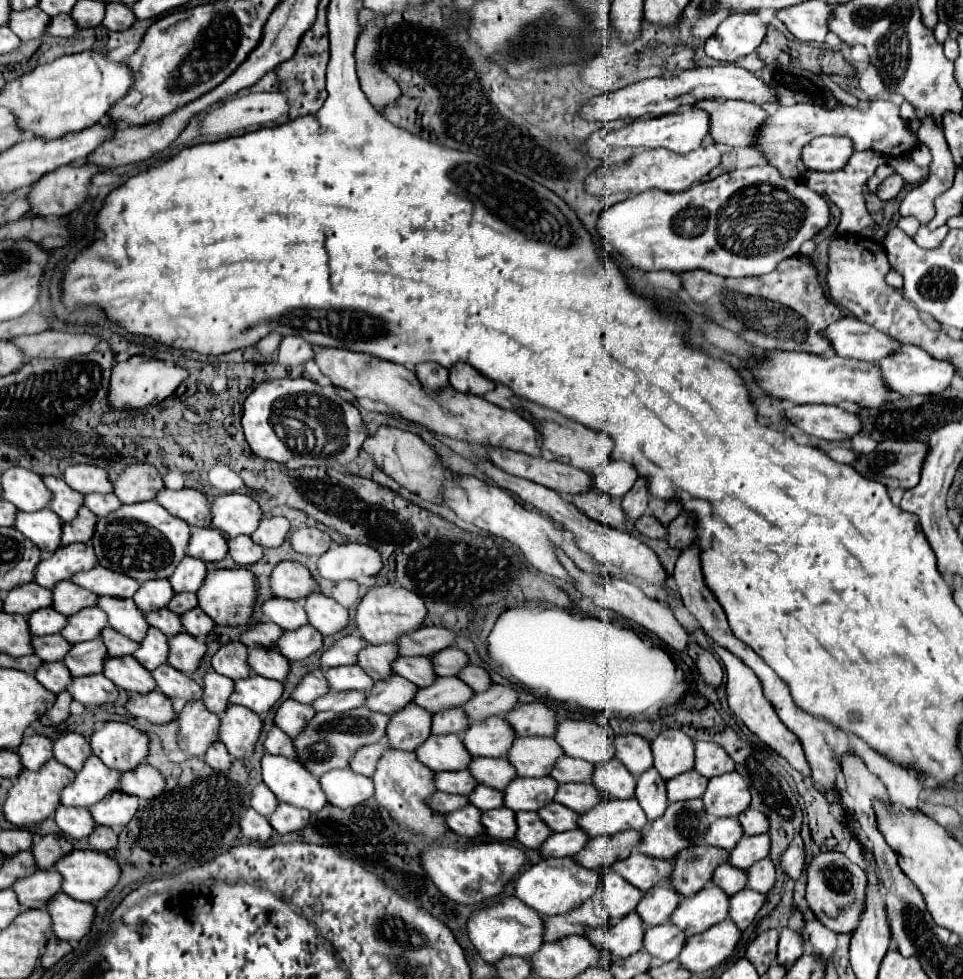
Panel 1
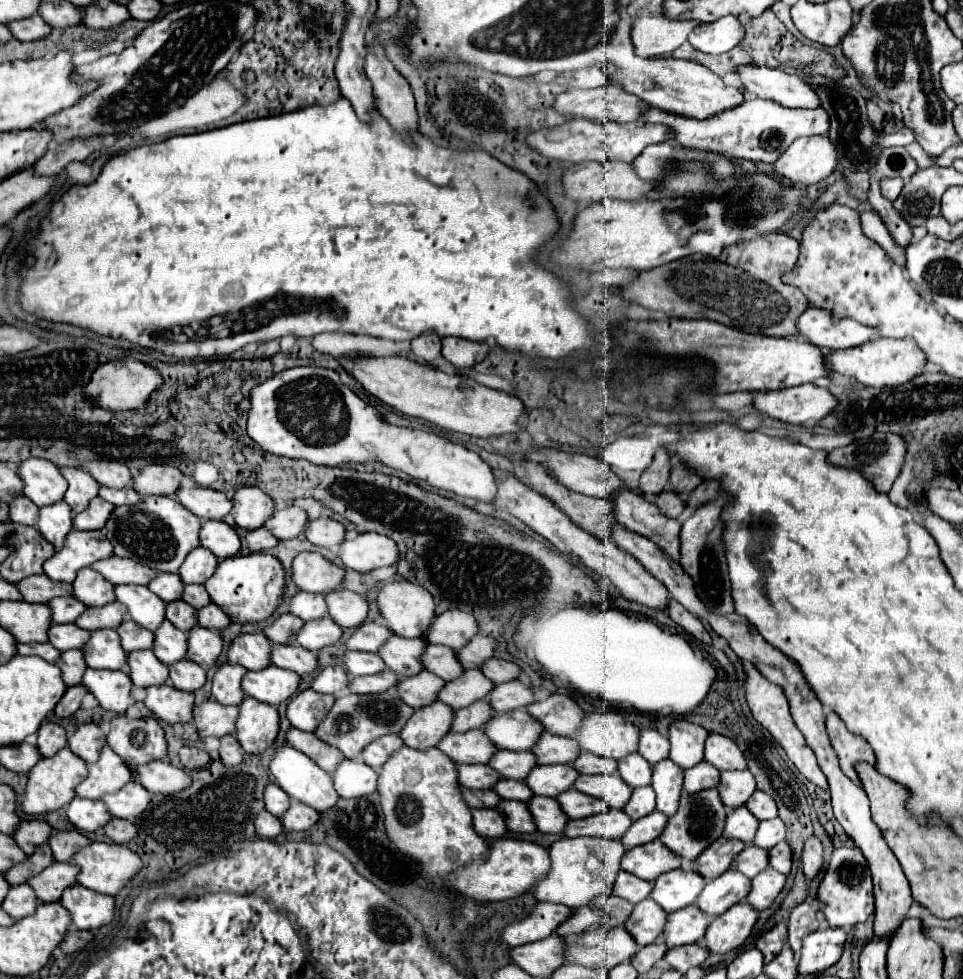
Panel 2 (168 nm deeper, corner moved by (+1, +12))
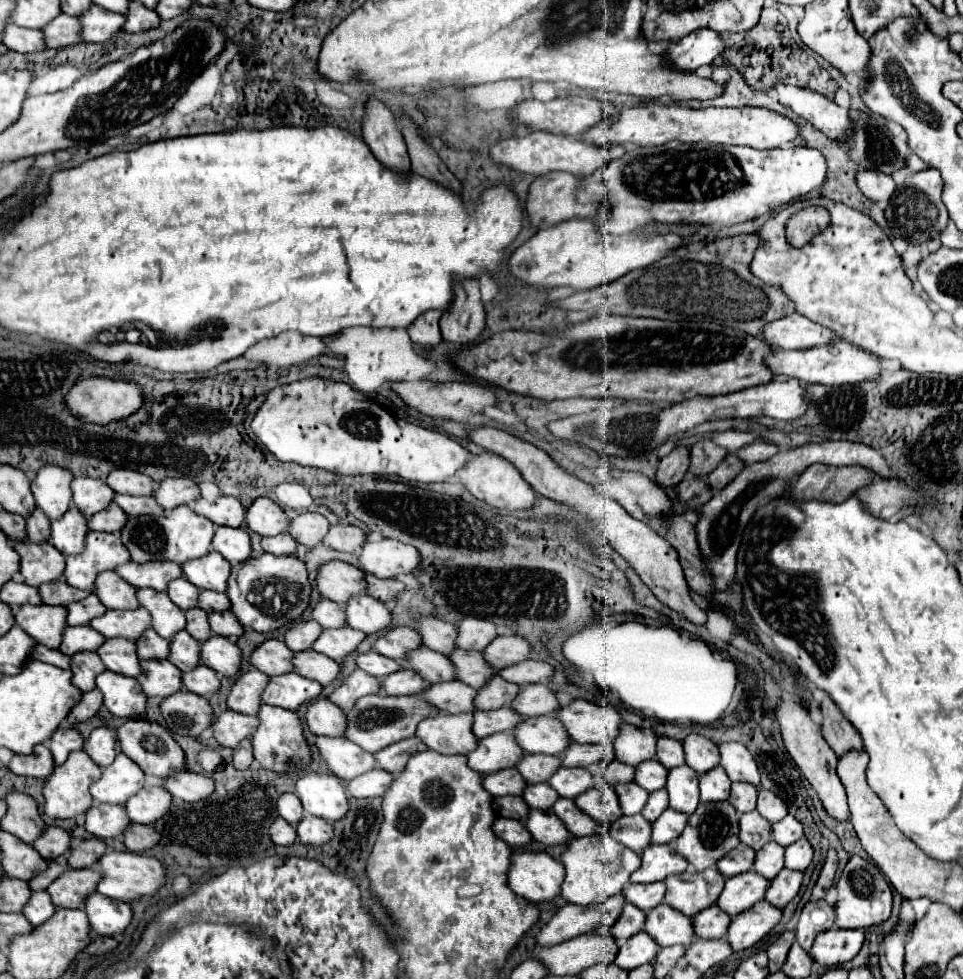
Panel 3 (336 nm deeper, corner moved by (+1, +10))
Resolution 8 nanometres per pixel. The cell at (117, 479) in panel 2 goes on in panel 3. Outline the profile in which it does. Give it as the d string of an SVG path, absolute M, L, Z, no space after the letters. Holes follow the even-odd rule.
M115 469L103 479L115 493L127 493L127 495L153 495L153 479L131 471L131 469Z

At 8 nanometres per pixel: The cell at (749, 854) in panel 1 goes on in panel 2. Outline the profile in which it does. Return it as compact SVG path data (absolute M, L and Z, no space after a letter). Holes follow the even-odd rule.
M779 817L769 819L769 821L761 821L753 845L759 845L763 849L771 849L773 845L777 845L785 839L785 833L787 833L785 823Z

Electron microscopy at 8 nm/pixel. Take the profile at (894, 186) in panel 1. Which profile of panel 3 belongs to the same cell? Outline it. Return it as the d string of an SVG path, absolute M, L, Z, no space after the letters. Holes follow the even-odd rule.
M859 171L857 175L857 185L873 201L889 201L893 191L895 191L895 181L891 175L879 173L879 171Z

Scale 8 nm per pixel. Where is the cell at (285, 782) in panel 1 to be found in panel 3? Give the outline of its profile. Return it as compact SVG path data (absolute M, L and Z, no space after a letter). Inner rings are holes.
M303 771L295 783L295 795L301 799L305 813L327 819L329 823L343 819L347 813L347 795L335 775Z

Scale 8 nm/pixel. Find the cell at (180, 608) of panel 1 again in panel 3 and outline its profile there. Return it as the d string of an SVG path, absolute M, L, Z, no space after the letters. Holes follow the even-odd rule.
M199 591L199 603L197 603L203 611L211 613L211 611L227 611L229 609L229 599L225 593L217 593L217 591Z

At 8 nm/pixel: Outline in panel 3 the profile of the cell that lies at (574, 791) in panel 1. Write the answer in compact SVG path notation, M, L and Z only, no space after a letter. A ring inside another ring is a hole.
M633 781L615 785L615 793L619 793L619 805L621 805L623 815L641 813L643 805L647 803L647 797L649 797L649 793Z

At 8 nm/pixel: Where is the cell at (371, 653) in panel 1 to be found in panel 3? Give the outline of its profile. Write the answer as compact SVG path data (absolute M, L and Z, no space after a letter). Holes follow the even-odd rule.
M419 647L415 651L409 651L405 659L399 661L405 669L415 671L421 675L427 683L439 683L455 679L455 669L451 667L451 661L447 655L441 655L437 651L431 651L427 647Z

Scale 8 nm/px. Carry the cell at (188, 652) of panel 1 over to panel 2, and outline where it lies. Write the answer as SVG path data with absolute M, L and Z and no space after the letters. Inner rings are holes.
M195 627L189 631L189 651L187 659L199 663L201 667L213 667L223 651L223 637L219 631L205 627Z

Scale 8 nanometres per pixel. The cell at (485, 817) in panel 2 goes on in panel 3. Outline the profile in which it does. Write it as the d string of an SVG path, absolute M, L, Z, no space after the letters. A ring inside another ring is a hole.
M497 817L493 821L493 827L495 835L499 839L503 839L507 845L511 847L521 847L525 843L531 841L531 835L527 833L527 829L523 827L521 821L515 821L515 819L503 819L503 817Z

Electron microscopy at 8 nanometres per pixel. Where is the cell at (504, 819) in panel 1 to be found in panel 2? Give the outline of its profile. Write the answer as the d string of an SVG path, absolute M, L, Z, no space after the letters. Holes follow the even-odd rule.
M503 801L503 805L499 805L499 811L505 815L509 831L515 831L515 833L535 833L537 831L537 825L533 821L533 815L527 803Z

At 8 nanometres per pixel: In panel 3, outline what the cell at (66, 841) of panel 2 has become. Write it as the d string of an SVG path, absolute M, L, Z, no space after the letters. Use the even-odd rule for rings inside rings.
M97 837L87 839L87 841L83 839L79 845L71 847L71 853L69 853L69 857L67 857L67 863L69 863L69 867L73 867L73 869L93 867L93 865L97 863L97 859L103 855L105 849L107 849L105 843L103 843L101 839L97 839Z

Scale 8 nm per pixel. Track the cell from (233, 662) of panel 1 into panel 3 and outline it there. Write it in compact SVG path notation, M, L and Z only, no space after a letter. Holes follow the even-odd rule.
M269 639L269 641L261 643L257 649L253 649L249 663L255 669L259 669L271 677L271 675L283 675L283 673L293 671L291 657L293 657L293 653L283 641Z

